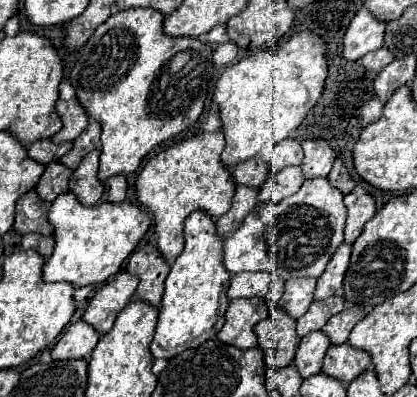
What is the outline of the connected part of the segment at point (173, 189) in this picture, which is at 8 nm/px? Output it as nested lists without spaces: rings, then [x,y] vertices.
[[[220,130],[196,134],[150,158],[136,178],[136,198],[154,216],[154,230],[158,234],[156,246],[166,260],[176,258],[182,252],[182,222],[194,210],[204,210],[212,218],[220,218],[230,208],[236,186],[230,178],[230,170],[220,162],[222,146],[224,138]]]

